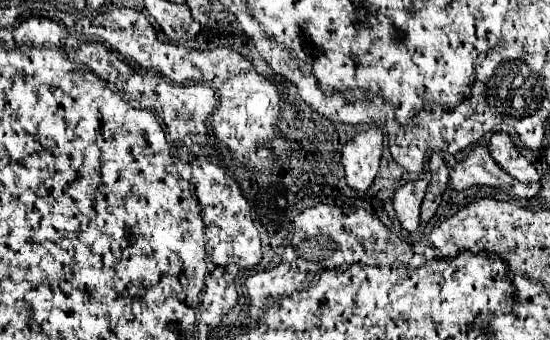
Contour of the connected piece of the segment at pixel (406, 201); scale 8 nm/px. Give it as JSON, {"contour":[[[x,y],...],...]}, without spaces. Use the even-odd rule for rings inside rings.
{"contour":[[[427,178],[407,182],[401,188],[397,188],[397,192],[393,196],[393,208],[397,212],[397,218],[399,218],[401,226],[407,232],[415,232],[421,224],[419,210],[421,210],[421,202],[423,202],[427,184],[429,184]]]}

